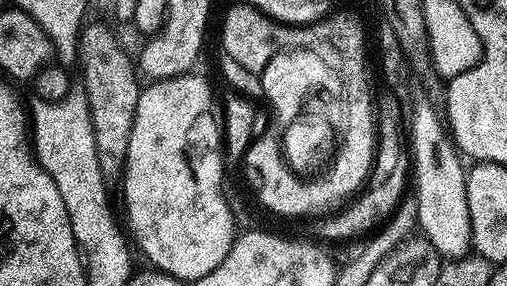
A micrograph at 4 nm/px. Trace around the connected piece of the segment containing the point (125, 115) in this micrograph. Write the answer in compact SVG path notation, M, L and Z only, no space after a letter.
M83 26L82 37L78 40L78 59L82 63L80 82L86 87L87 100L90 102L100 170L107 184L117 184L126 169L128 141L132 137L132 125L138 104L140 75L136 70L135 60L126 56L126 51L118 44L117 37L106 27Z

